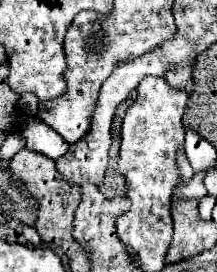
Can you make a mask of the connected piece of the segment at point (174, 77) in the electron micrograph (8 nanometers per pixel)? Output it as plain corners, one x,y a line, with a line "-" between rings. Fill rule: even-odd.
194,65
191,66
173,66
167,71
166,80
173,88
185,88
188,81
192,79

